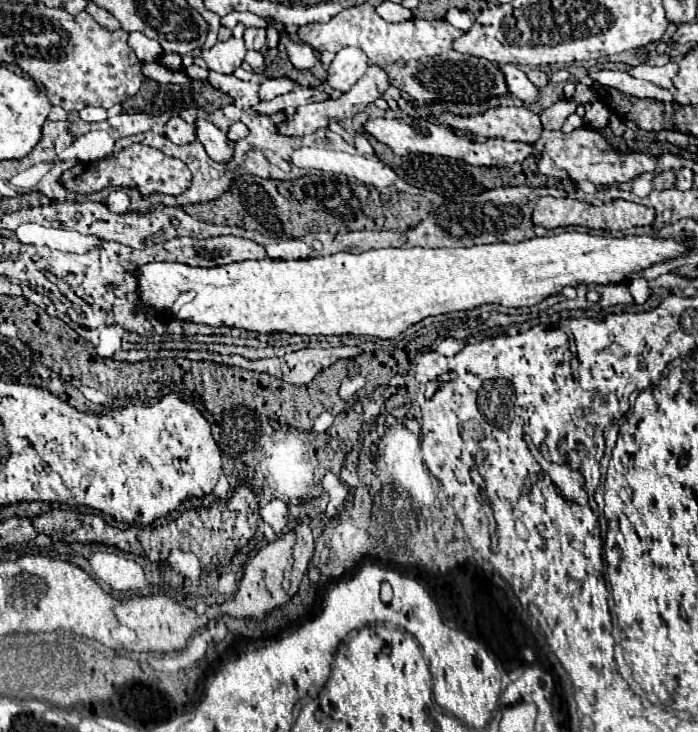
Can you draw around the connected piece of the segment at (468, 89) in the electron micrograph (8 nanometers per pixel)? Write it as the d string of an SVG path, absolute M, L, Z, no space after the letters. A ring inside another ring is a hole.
M372 3L344 9L328 23L312 23L298 29L300 41L316 51L336 53L350 45L362 49L372 65L386 67L392 85L398 87L402 91L402 97L412 101L414 105L438 99L480 103L484 99L504 95L508 91L504 85L504 75L500 73L500 69L496 69L494 63L478 57L464 57L462 53L456 53L452 49L452 41L460 35L462 31L454 29L444 19L410 19L404 23L388 23L376 13ZM396 61L402 61L402 71L390 71Z

